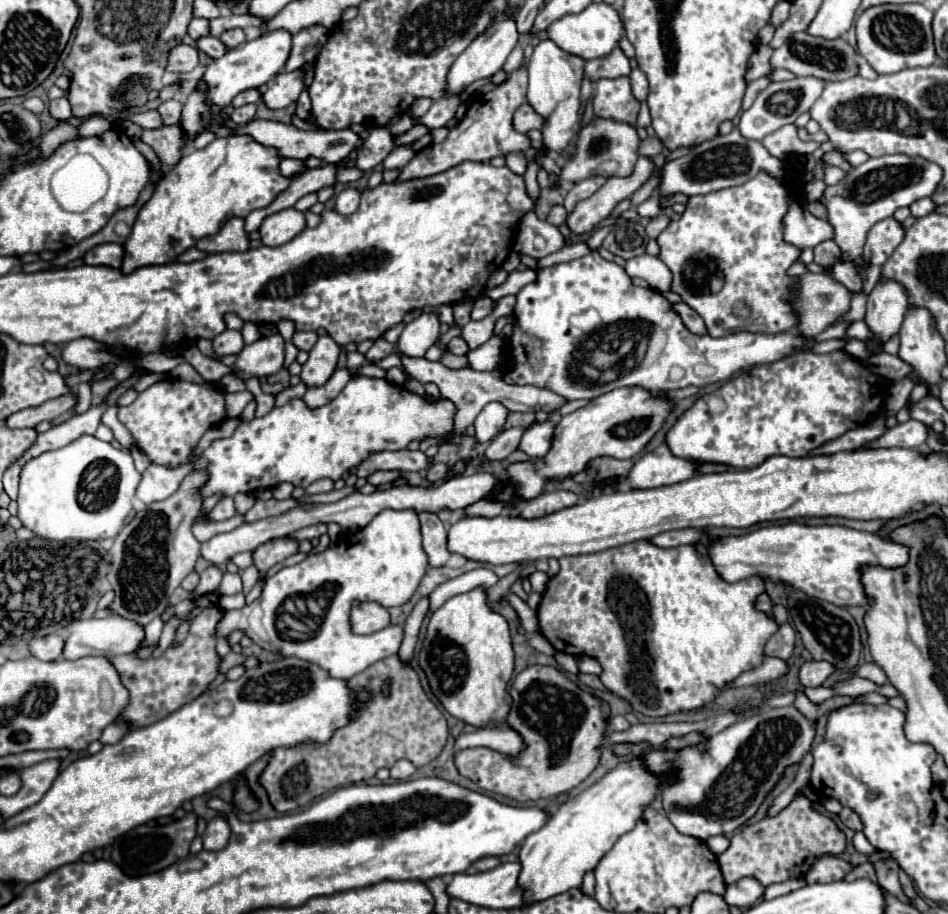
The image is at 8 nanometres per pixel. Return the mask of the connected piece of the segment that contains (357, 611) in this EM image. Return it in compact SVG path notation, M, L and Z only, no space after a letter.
M359 603L351 609L351 629L357 635L371 635L389 625L389 611L379 603Z

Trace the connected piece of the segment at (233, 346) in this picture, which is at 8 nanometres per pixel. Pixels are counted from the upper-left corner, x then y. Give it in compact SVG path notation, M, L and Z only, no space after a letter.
M225 329L221 335L217 335L213 339L213 349L215 349L215 355L231 355L231 353L239 353L243 349L243 339L241 339L241 333L239 331L231 331L231 329Z

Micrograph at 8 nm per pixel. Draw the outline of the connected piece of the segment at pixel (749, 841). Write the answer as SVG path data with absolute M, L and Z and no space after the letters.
M795 793L793 801L779 815L765 817L763 821L741 829L729 841L729 847L717 855L723 879L727 883L735 883L743 877L753 877L763 887L799 879L819 857L841 855L847 847L845 833L837 827L837 823L815 811L813 803L803 793Z

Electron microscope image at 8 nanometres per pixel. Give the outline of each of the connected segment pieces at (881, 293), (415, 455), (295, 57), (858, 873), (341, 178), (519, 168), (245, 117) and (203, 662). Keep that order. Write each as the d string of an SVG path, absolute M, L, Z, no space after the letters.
M877 283L867 297L867 317L865 323L873 333L873 345L879 347L899 333L901 321L907 313L905 289L899 283Z
M383 451L371 455L357 469L357 477L367 477L377 469L397 469L397 471L423 471L429 467L429 459L423 451Z
M313 25L293 35L291 55L283 71L297 71L305 63L313 63L317 59L317 53L325 45L327 37L329 37L329 29L325 29L323 25Z
M863 863L863 865L857 865L845 879L847 881L855 881L855 879L861 879L861 877L865 877L865 879L869 879L869 881L873 881L873 883L877 883L877 875L875 875L875 867L871 865L871 863Z
M337 169L337 181L339 183L353 183L357 179L363 177L363 171L361 169Z
M507 153L505 155L505 161L507 161L507 167L513 171L513 173L519 173L523 175L525 173L525 159L517 153Z
M243 105L243 107L237 107L231 115L231 121L237 123L237 125L245 125L249 123L253 117L255 117L255 111L257 111L257 105Z
M215 605L205 607L201 615L197 615L191 621L187 639L179 647L169 647L165 655L159 659L153 657L137 659L135 653L113 657L111 663L119 671L119 677L129 691L129 705L117 719L129 721L133 727L145 727L197 699L219 673L217 671L219 657L215 653L215 637L213 637L219 619L221 611Z

